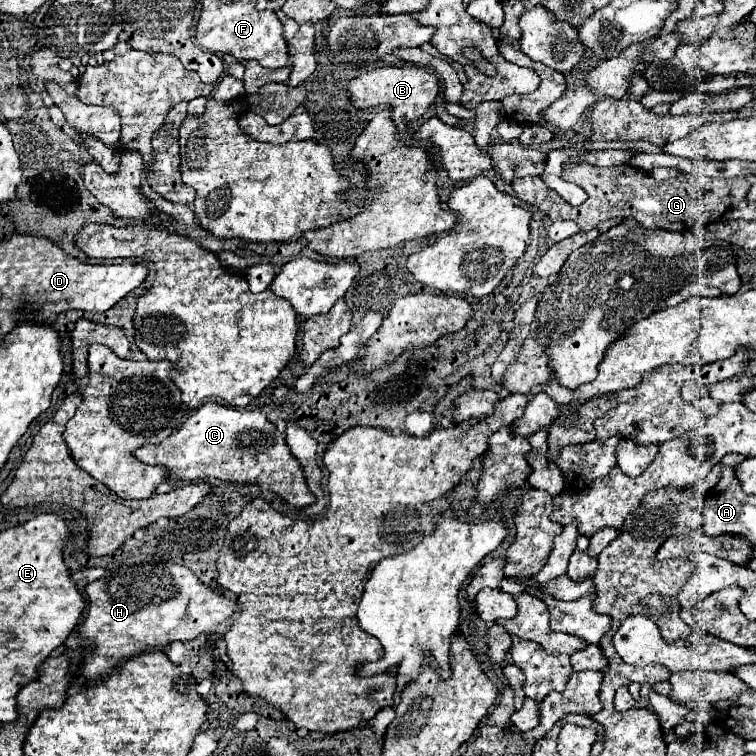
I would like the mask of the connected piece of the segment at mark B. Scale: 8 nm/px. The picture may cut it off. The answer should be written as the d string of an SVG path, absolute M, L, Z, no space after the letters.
M408 64L408 66L374 68L366 74L360 74L354 80L350 80L346 90L348 90L348 98L356 110L388 106L392 110L394 124L408 124L408 122L420 118L428 110L428 106L438 96L438 86L440 86L438 76L432 74L428 68Z

